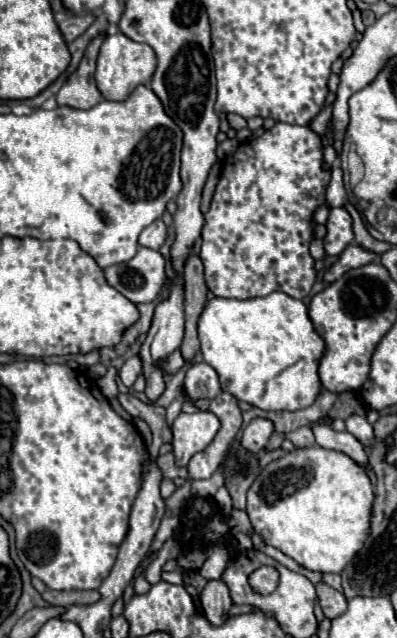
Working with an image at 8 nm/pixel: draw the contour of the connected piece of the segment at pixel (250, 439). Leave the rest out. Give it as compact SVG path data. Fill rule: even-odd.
M256 417L246 425L246 429L242 433L242 445L248 451L262 451L272 433L274 433L274 423L270 419Z

